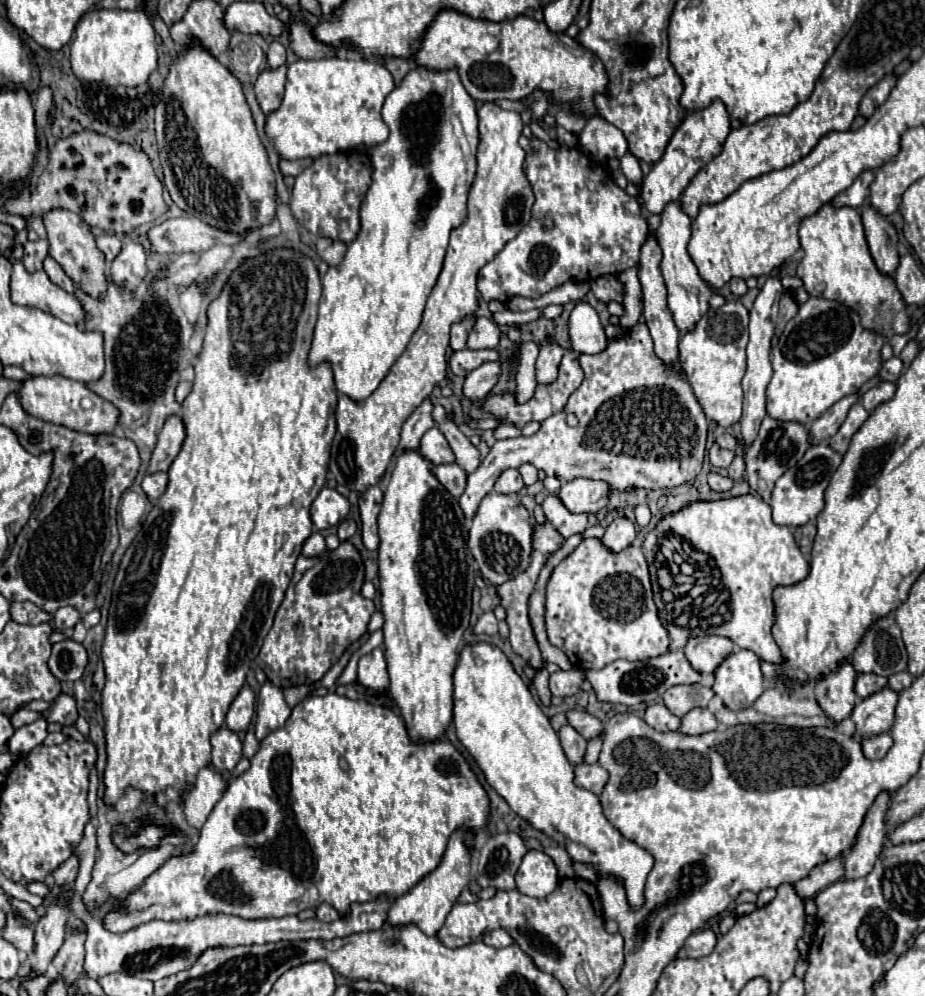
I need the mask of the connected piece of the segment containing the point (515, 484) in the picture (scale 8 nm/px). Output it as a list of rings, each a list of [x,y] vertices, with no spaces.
[[[518,470],[502,472],[502,476],[496,480],[496,486],[494,486],[494,490],[500,494],[516,494],[522,488],[524,488],[524,482],[522,482],[522,476]]]

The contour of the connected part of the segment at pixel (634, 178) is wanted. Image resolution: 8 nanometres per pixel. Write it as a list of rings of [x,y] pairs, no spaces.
[[[630,152],[620,160],[620,168],[622,168],[622,172],[626,174],[628,182],[636,182],[636,184],[642,182],[642,170],[640,170],[640,164],[638,164],[638,160],[636,160]]]

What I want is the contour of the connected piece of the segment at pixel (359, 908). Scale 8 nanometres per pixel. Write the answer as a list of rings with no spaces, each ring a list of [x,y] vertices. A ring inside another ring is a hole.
[[[96,767],[90,771],[90,785],[88,791],[88,805],[92,818],[84,829],[84,838],[75,848],[74,854],[79,860],[78,875],[74,883],[74,896],[69,904],[75,917],[86,922],[88,936],[86,936],[86,960],[84,960],[84,972],[92,980],[100,980],[106,974],[120,972],[120,974],[130,974],[142,980],[162,980],[166,976],[174,976],[178,972],[188,970],[208,948],[236,948],[236,946],[252,946],[252,944],[270,944],[270,942],[280,942],[280,940],[332,940],[338,936],[348,936],[354,932],[370,932],[370,930],[380,930],[386,912],[390,908],[388,898],[378,898],[374,902],[366,904],[352,904],[350,916],[344,916],[332,924],[320,922],[320,920],[300,920],[298,916],[286,916],[286,918],[258,918],[258,920],[244,920],[238,916],[230,914],[206,914],[198,916],[192,920],[178,920],[178,922],[164,922],[164,920],[152,920],[146,924],[140,924],[128,932],[114,934],[108,932],[100,922],[96,922],[87,911],[82,902],[82,895],[91,880],[91,873],[100,852],[97,852],[98,819],[96,813],[98,809],[98,787],[100,779]]]

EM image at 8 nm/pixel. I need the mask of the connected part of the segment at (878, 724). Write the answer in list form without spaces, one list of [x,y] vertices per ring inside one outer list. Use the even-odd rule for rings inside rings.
[[[882,688],[872,696],[860,700],[860,704],[852,710],[852,720],[856,724],[856,736],[876,736],[880,732],[888,732],[894,722],[894,708],[898,702],[898,692],[892,688]]]

